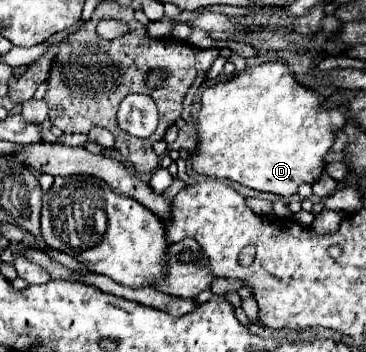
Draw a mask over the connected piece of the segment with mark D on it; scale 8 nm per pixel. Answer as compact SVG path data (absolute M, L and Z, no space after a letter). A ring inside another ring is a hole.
M266 62L238 74L232 80L218 82L204 90L196 116L196 144L192 148L192 168L204 176L228 178L248 188L278 196L294 196L300 184L314 184L324 172L324 154L332 148L334 132L346 124L346 106L322 110L324 98L300 86L282 62Z

